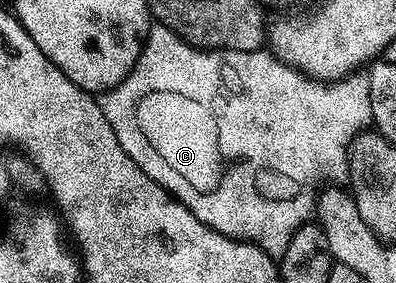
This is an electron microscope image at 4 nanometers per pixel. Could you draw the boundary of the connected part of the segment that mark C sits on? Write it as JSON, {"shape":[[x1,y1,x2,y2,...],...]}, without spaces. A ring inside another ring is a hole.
{"shape":[[160,25,150,26,139,61,115,90,104,92,100,104,107,121,111,121,111,129,115,129,115,137,119,137,119,145,123,145,123,153,127,153,127,157,131,157,131,161,135,161,135,165,139,165,139,169,147,173,147,177,154,179,164,191,174,195,183,206,191,209,191,213,195,213,195,217,199,217,203,225,207,225,213,231,218,231,221,235,226,235,229,239,254,243,270,253,285,251,297,228,303,221,310,218,310,200,308,203,305,199,289,199,293,191,299,190,301,183,317,183,320,179,337,181,340,175,342,178,349,165,349,144,373,121,368,74,353,73,344,81,324,85,322,82,302,75,296,68,282,63,268,50,202,51,190,43,184,43,175,31]]}

